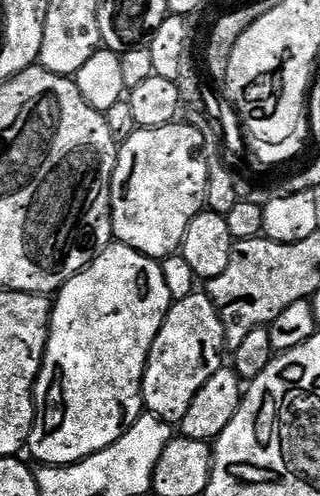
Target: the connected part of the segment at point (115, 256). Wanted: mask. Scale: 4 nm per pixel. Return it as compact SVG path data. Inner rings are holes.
M118 243L108 245L105 251L101 251L93 258L90 265L86 265L77 275L73 275L73 279L69 279L59 288L51 306L51 334L47 337L47 350L43 356L43 365L39 368L39 378L35 381L35 422L27 440L29 453L39 460L40 466L75 465L87 457L92 457L95 453L105 451L110 445L117 443L117 439L121 439L121 435L125 435L127 430L135 426L137 419L142 417L145 412L143 372L147 366L147 356L153 347L153 339L157 339L165 315L171 309L172 304L169 287L165 284L162 264L156 258L146 257L133 251L133 247Z

